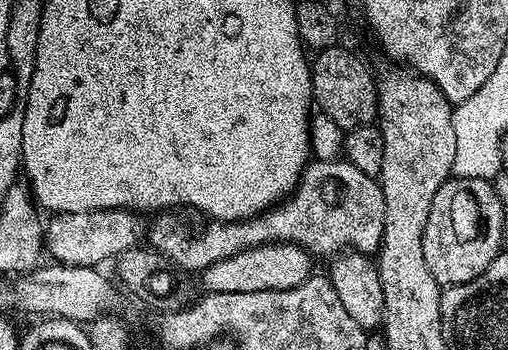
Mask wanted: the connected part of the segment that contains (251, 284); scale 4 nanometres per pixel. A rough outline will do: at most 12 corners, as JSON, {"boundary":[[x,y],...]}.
{"boundary":[[265,243],[200,272],[207,292],[298,287],[312,256]]}

